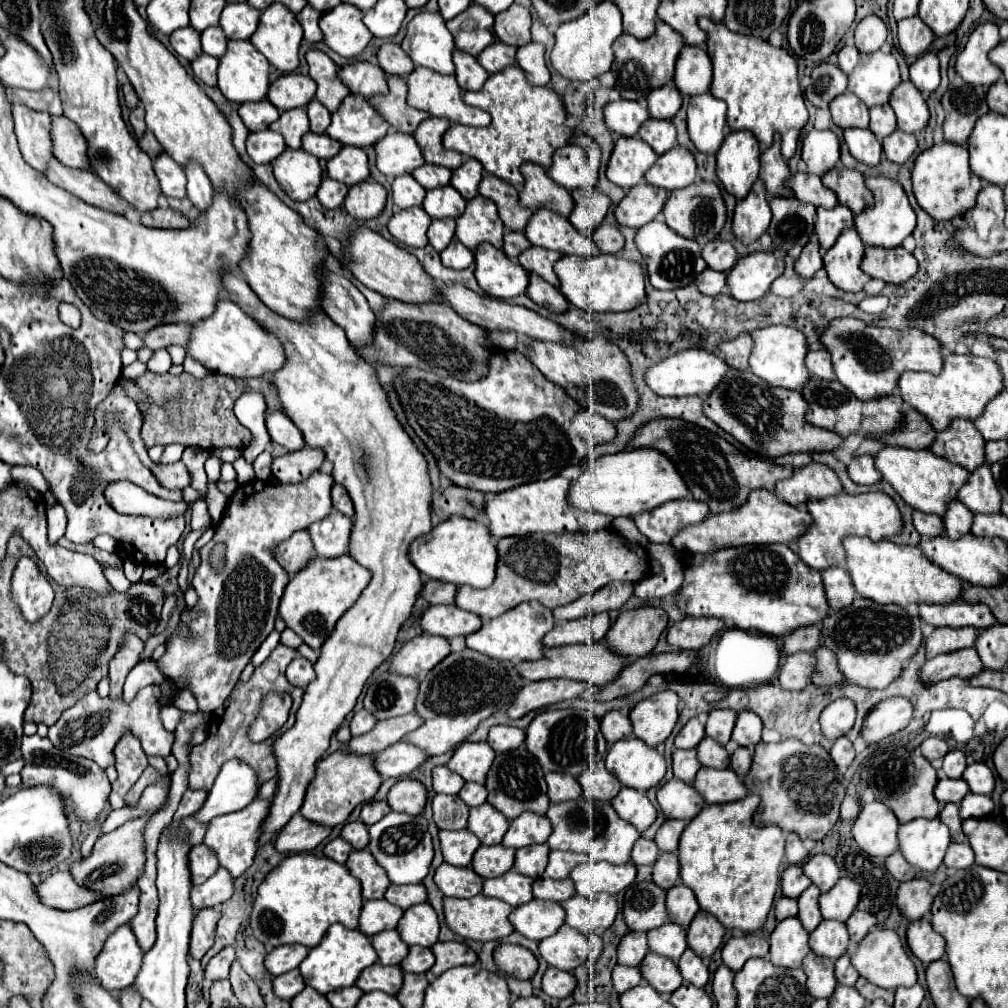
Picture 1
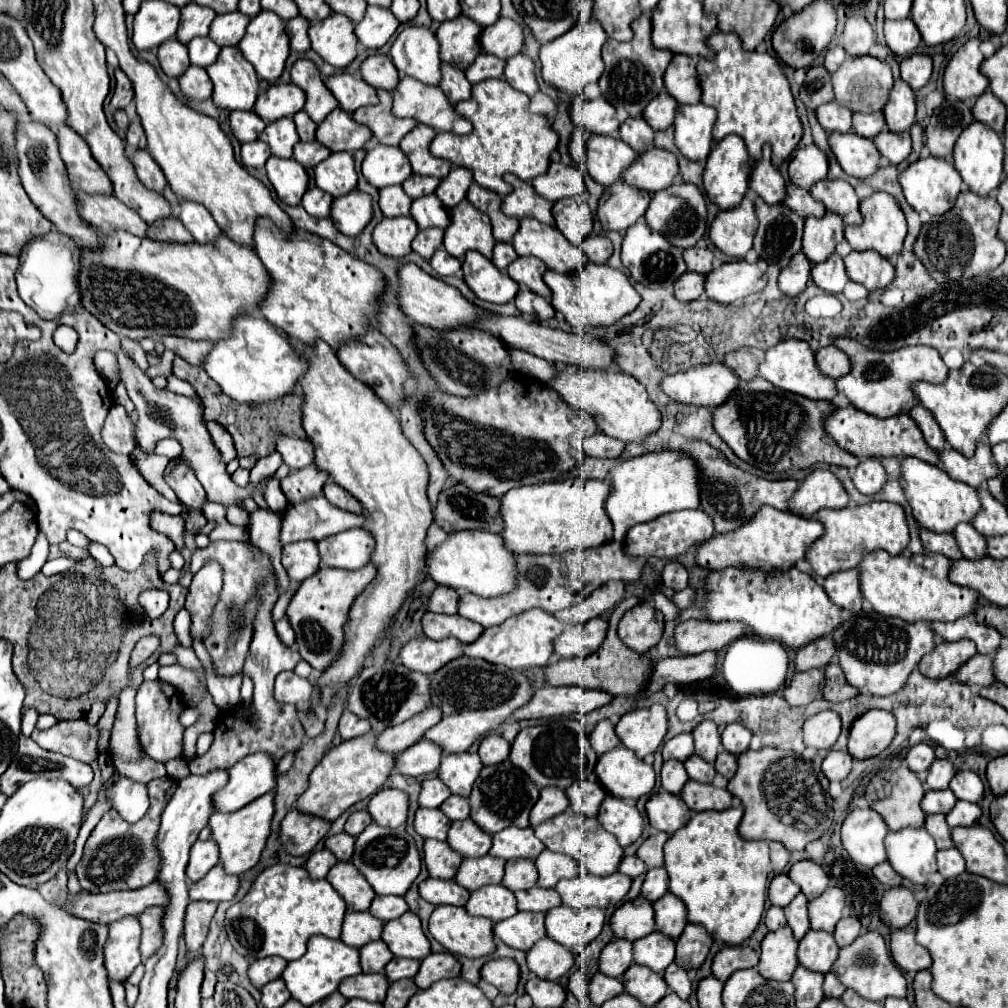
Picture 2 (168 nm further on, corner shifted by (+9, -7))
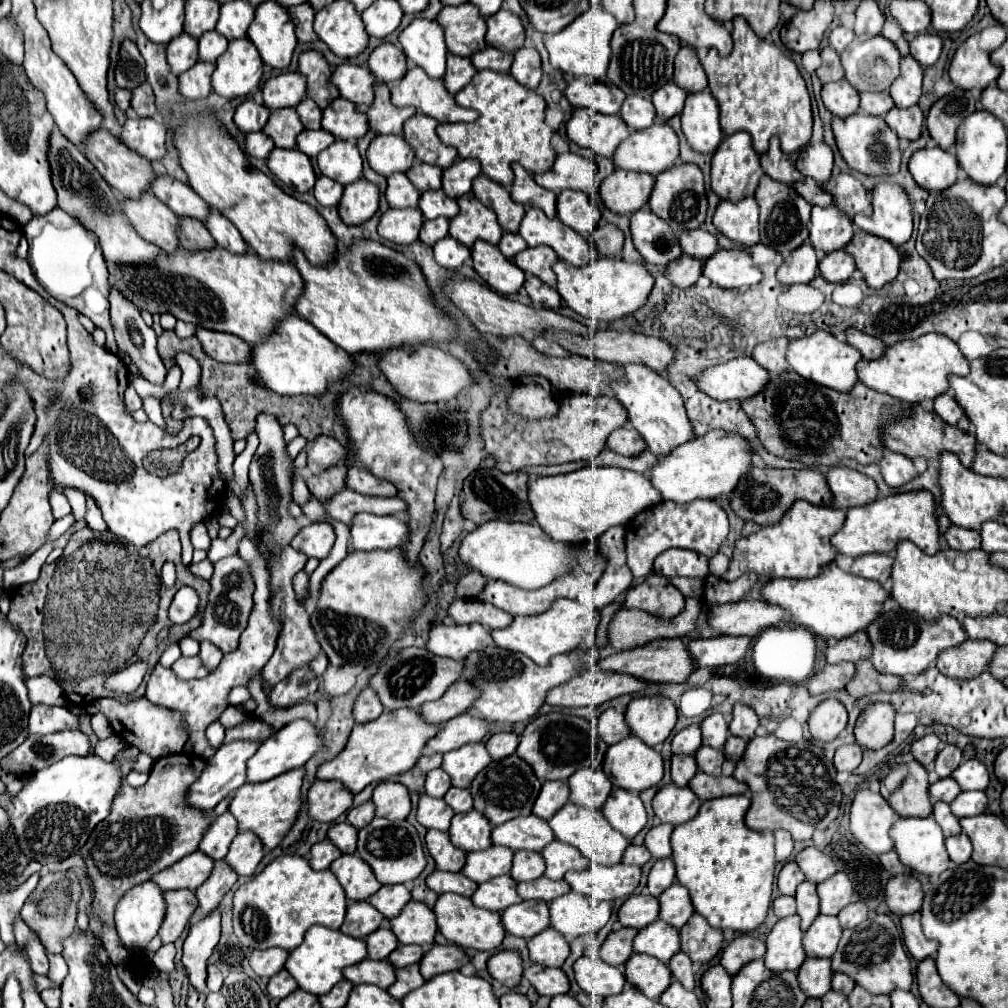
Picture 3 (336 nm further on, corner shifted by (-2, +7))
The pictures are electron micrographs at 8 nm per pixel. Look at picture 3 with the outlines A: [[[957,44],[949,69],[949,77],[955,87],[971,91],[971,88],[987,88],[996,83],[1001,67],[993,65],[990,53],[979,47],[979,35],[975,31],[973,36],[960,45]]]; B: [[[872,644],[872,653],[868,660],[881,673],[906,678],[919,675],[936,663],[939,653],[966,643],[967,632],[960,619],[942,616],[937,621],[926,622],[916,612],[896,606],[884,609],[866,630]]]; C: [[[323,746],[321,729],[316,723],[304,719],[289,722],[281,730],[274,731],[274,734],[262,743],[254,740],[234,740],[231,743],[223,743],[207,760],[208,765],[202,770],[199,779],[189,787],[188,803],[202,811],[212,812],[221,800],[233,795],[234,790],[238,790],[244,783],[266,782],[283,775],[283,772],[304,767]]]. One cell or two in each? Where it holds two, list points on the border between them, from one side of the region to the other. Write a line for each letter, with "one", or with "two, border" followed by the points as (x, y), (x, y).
A: one
B: one
C: two, border (261, 743), (245, 763), (245, 779), (247, 781)

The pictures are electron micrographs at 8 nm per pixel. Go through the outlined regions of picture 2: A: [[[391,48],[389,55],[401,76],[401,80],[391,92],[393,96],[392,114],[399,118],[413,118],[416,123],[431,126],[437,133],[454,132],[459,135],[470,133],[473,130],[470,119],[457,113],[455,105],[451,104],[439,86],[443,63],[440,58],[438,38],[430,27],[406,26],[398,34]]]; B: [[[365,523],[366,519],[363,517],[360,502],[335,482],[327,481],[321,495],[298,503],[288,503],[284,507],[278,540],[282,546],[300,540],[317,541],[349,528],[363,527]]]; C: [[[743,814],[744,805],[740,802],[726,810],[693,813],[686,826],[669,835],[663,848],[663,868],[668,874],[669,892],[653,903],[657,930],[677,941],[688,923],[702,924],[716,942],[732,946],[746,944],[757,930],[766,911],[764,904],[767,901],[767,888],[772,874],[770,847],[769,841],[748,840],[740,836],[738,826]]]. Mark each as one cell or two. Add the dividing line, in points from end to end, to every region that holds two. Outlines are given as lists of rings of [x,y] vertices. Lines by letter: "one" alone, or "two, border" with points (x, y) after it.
A: two, border (401, 76), (406, 74), (427, 84), (438, 85)
B: two, border (322, 493), (337, 507), (362, 515)
C: two, border (669, 892), (673, 893), (685, 906), (688, 922)

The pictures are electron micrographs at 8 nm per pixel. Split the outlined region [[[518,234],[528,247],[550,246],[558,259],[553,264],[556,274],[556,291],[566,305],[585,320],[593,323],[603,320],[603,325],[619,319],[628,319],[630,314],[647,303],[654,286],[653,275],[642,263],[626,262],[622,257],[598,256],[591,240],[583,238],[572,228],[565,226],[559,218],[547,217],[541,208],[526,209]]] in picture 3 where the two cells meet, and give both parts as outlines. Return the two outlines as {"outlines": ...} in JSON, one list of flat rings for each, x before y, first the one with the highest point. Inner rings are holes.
{"outlines":[[[541,208,526,209,518,234,528,247,550,246,558,259,578,267,588,266,598,257,591,240,565,226,559,218,547,217]],[[599,255,591,264,582,267,557,259,552,269,556,274,556,291,562,301,580,316,585,316,585,320,593,318,593,323,603,320,603,325,628,319,647,303,654,286,653,275,643,263,626,262,622,257]]]}

